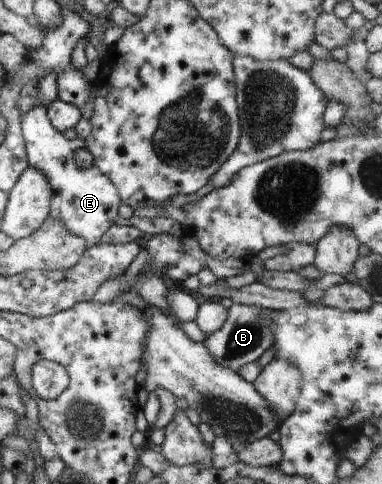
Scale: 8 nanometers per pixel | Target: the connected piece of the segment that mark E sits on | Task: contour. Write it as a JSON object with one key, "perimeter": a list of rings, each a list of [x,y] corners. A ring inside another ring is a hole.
{"perimeter":[[[38,102],[24,117],[20,118],[21,132],[25,140],[25,150],[28,163],[39,172],[43,172],[49,184],[53,198],[50,200],[50,216],[53,220],[61,220],[69,232],[83,237],[89,244],[101,243],[101,238],[119,217],[117,213],[122,202],[119,198],[118,187],[110,177],[105,176],[97,166],[81,168],[75,162],[75,152],[86,148],[83,139],[69,140],[62,132],[51,124],[47,108]]]}

